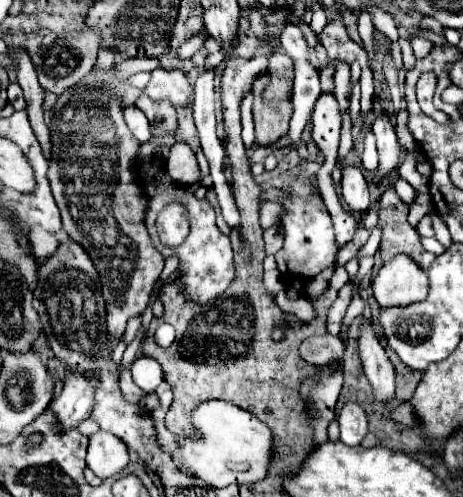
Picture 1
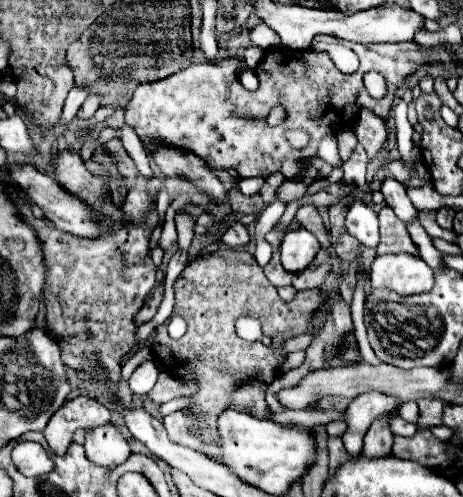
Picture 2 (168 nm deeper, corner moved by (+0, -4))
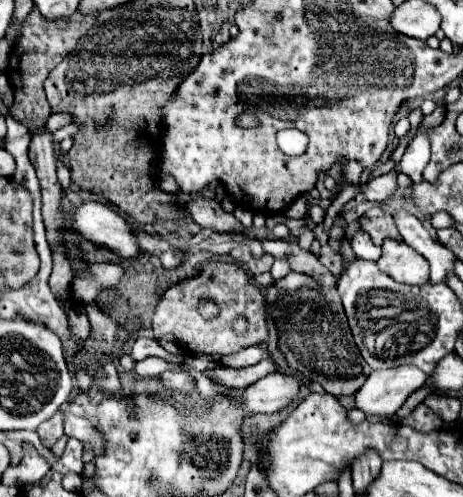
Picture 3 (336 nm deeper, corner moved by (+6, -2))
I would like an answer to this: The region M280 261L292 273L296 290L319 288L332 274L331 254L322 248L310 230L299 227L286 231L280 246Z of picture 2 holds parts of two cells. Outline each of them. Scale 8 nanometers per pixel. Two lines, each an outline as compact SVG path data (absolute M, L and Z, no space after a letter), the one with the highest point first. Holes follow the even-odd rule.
M299 227L298 230L286 231L280 246L281 264L285 271L295 275L313 262L320 248L319 240L310 230Z
M320 248L315 259L305 270L296 273L292 278L292 285L296 290L319 288L332 274L331 254L325 248Z

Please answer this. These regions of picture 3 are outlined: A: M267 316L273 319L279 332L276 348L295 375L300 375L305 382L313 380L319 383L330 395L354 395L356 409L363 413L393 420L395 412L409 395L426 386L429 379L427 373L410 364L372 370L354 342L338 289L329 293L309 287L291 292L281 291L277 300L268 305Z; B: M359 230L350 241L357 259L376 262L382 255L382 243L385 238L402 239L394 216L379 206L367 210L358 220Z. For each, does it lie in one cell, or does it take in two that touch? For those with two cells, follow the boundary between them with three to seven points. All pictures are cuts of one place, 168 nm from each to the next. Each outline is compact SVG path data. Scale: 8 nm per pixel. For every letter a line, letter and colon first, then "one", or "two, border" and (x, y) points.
A: two, border (372, 370), (360, 388), (353, 394)
B: two, border (359, 229), (366, 232), (370, 239), (380, 246)

